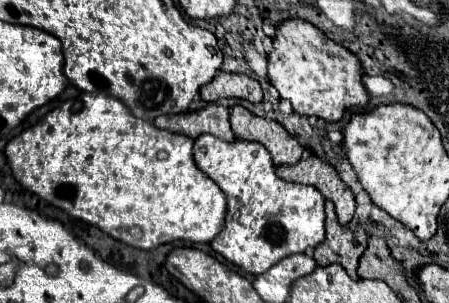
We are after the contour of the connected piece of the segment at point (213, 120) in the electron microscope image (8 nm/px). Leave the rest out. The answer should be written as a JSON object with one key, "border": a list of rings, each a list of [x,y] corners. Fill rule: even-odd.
{"border":[[[208,104],[202,110],[194,110],[194,112],[182,112],[182,114],[174,114],[174,116],[158,116],[154,120],[154,124],[158,128],[186,134],[190,138],[196,138],[202,132],[208,132],[222,140],[234,140],[234,134],[230,130],[230,122],[228,122],[228,112],[230,110],[220,104]]]}

